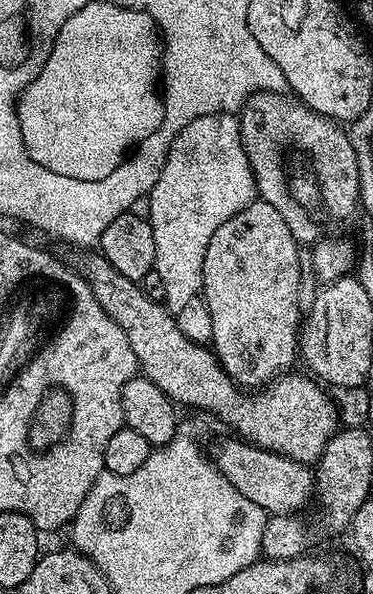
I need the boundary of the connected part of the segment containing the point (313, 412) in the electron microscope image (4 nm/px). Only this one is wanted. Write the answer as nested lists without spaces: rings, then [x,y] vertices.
[[[86,252],[80,265],[80,273],[92,288],[96,300],[100,300],[100,308],[124,328],[124,336],[128,336],[128,344],[132,344],[132,352],[136,352],[138,369],[160,392],[167,394],[179,407],[195,406],[198,410],[207,410],[215,414],[226,426],[231,426],[233,433],[249,445],[259,446],[261,450],[270,450],[273,454],[283,454],[297,462],[317,463],[318,457],[324,452],[326,441],[339,429],[338,410],[334,402],[325,394],[327,391],[309,373],[294,374],[287,372],[278,375],[265,386],[247,392],[237,382],[232,381],[228,372],[218,363],[218,355],[209,345],[193,342],[180,332],[177,317],[167,310],[161,301],[149,298],[141,285],[128,280],[128,276],[120,276],[112,264],[108,264],[101,252]]]

